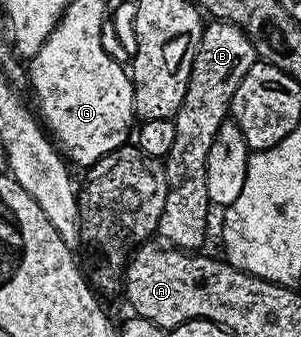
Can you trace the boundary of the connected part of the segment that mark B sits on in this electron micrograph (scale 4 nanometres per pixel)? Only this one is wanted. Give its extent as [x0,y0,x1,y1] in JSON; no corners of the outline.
[158,19,257,251]

